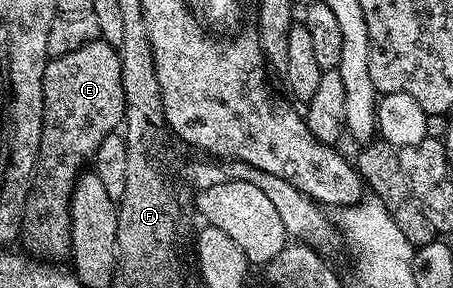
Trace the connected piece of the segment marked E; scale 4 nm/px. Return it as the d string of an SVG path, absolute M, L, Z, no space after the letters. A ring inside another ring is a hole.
M100 38L69 54L48 59L43 89L45 98L39 168L25 202L21 244L32 257L41 261L63 262L61 260L66 261L71 254L71 191L75 189L75 182L84 169L94 161L101 142L118 129L115 128L118 124L120 127L124 123L127 114L127 99L121 82L121 60L116 45L107 44Z

